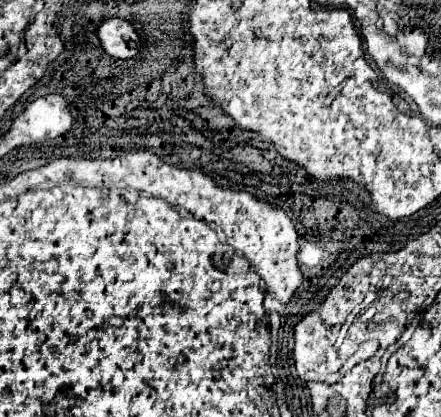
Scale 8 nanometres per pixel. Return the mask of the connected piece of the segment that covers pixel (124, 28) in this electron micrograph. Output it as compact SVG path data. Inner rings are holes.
M104 19L98 25L96 35L100 39L100 47L114 59L130 59L138 53L140 37L136 35L134 27L124 19Z

